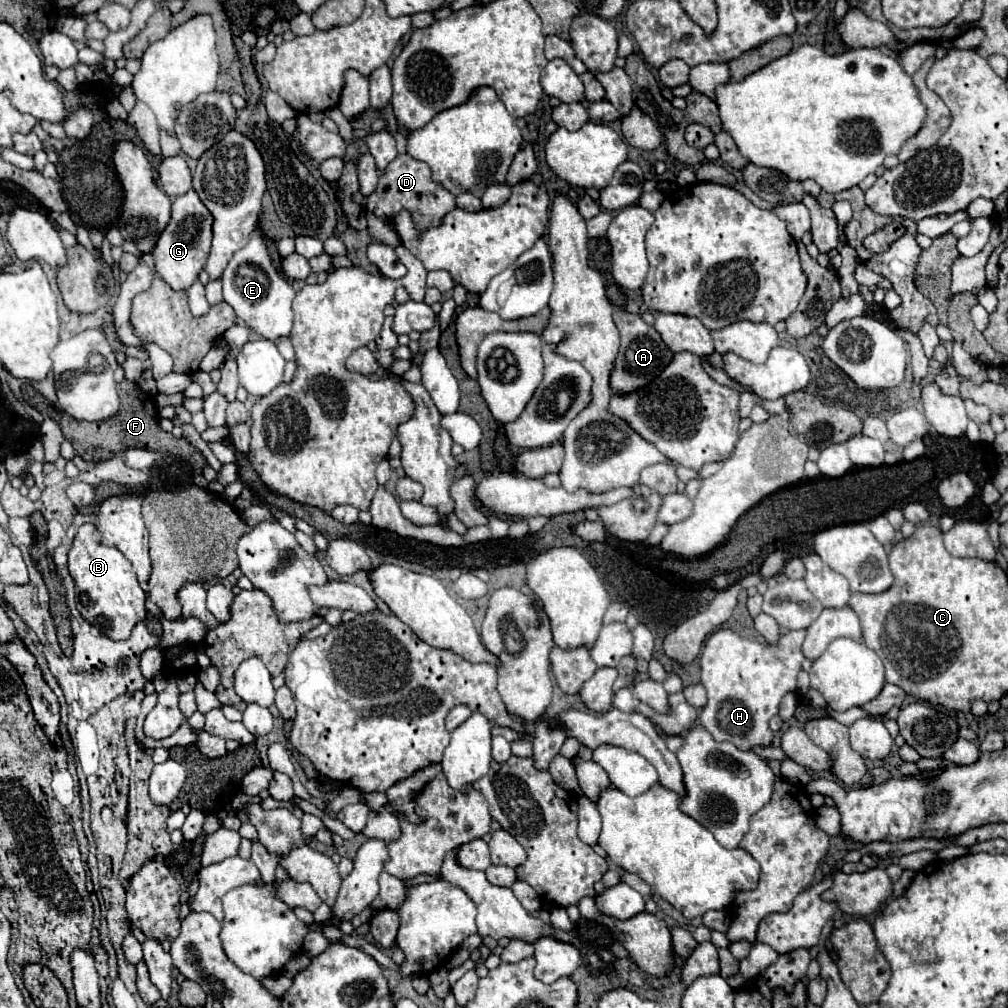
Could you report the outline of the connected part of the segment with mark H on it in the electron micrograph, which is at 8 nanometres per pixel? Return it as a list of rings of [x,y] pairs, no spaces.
[[[731,629],[715,631],[701,653],[701,683],[707,689],[707,705],[701,711],[701,725],[715,741],[729,741],[741,751],[753,747],[769,747],[773,731],[769,729],[771,715],[779,713],[779,703],[785,693],[795,689],[801,671],[801,643],[805,631],[787,631],[777,643],[759,643],[739,637]]]

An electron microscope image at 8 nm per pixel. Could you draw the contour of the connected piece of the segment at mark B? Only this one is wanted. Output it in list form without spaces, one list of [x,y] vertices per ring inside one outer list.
[[[85,523],[77,529],[69,549],[69,573],[75,581],[77,609],[109,639],[127,639],[131,629],[145,619],[145,593],[133,573],[131,563],[115,547],[101,543],[101,535],[93,523]]]

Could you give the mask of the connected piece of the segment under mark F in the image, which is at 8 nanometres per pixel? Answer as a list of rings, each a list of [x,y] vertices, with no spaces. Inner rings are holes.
[[[121,381],[117,385],[117,389],[121,391],[121,409],[115,417],[111,417],[109,421],[95,421],[95,423],[87,423],[87,421],[77,421],[69,415],[65,415],[61,409],[49,405],[41,393],[37,393],[31,385],[23,385],[23,399],[33,405],[39,411],[45,411],[49,417],[53,417],[59,427],[63,429],[63,435],[71,441],[75,453],[85,459],[87,463],[99,463],[105,459],[111,459],[113,455],[117,455],[121,449],[127,447],[145,447],[151,451],[167,451],[173,455],[179,455],[183,459],[187,459],[193,469],[197,471],[197,475],[207,467],[207,459],[203,457],[203,453],[193,447],[185,437],[173,437],[171,433],[165,433],[159,427],[159,413],[157,413],[157,405],[155,399],[149,397],[147,393],[143,393],[133,381]]]

